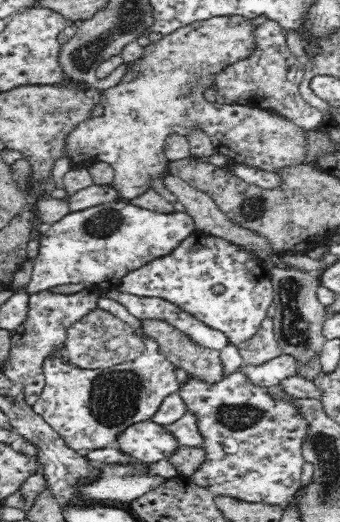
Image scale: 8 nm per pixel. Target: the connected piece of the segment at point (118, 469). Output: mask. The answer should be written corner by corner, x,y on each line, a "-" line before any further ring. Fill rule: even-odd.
148,464
130,465
100,465
104,468
104,475
94,485
86,485
80,491
81,499
85,501
110,501
129,505
133,499
142,495
154,484
159,484
162,477
148,477
145,475
-
132,472
132,475
129,473

